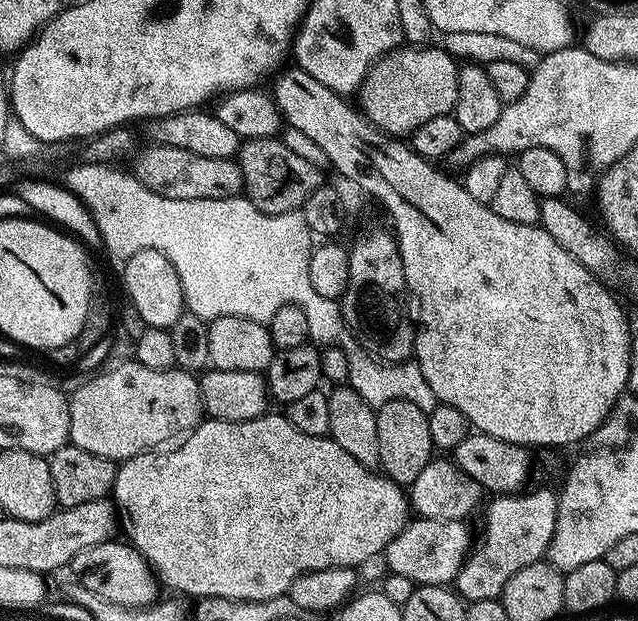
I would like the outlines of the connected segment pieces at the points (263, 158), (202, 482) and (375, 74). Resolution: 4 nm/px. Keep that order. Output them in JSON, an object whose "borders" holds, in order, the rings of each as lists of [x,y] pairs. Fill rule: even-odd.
{"borders":[[[[267,136],[257,140],[246,140],[240,145],[238,163],[244,179],[244,192],[252,205],[266,214],[286,214],[303,209],[306,198],[314,194],[325,183],[324,172],[318,166],[306,162],[294,154],[283,139]]],[[[275,410],[246,422],[201,419],[191,432],[172,447],[167,450],[149,450],[123,461],[116,469],[116,484],[112,487],[111,495],[114,497],[119,527],[128,535],[127,543],[140,553],[144,563],[163,587],[165,584],[176,592],[185,592],[186,595],[192,596],[191,598],[201,596],[231,600],[278,598],[287,593],[289,586],[302,572],[326,570],[330,567],[356,568],[363,566],[370,559],[379,557],[385,546],[404,529],[410,519],[410,500],[407,495],[400,496],[401,485],[389,480],[383,474],[377,474],[362,466],[362,462],[350,458],[350,454],[346,454],[346,450],[342,450],[342,446],[338,446],[338,442],[334,442],[331,436],[302,434],[302,430],[298,430],[295,422],[289,417],[287,420],[286,417],[279,416]]],[[[401,46],[389,52],[383,60],[373,65],[362,85],[363,111],[369,120],[397,138],[407,137],[422,122],[430,118],[447,116],[455,109],[458,98],[458,74],[456,57],[436,46]]]]}

